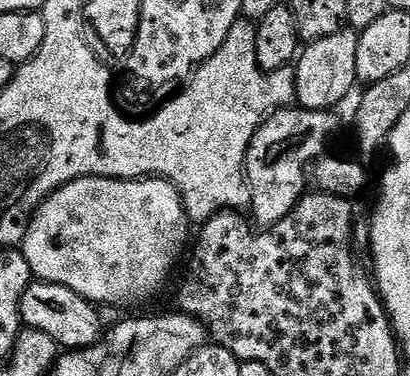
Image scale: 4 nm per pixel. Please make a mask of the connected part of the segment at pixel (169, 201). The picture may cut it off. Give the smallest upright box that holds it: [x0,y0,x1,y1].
[22,179,190,307]

